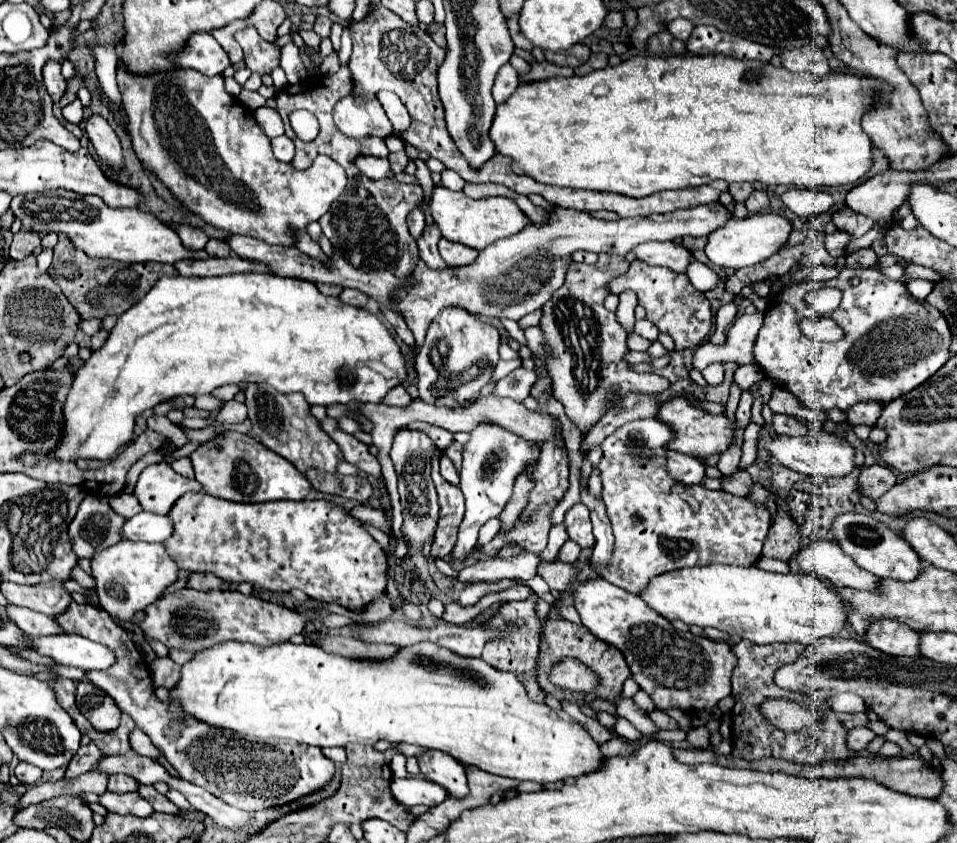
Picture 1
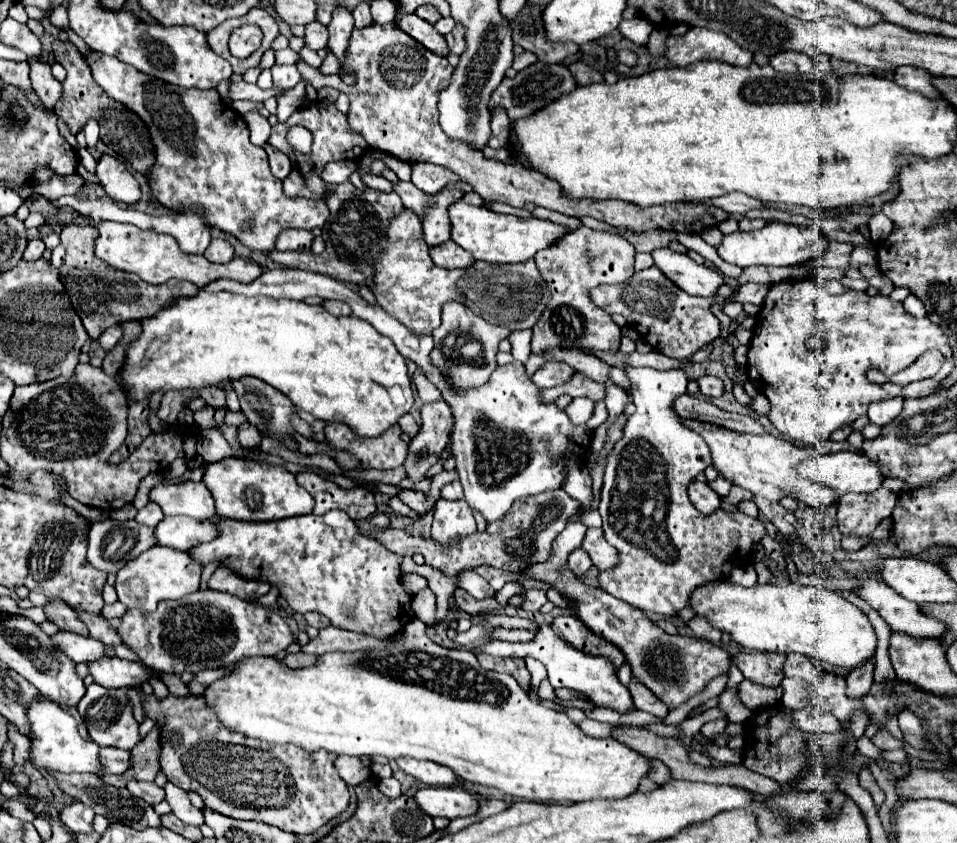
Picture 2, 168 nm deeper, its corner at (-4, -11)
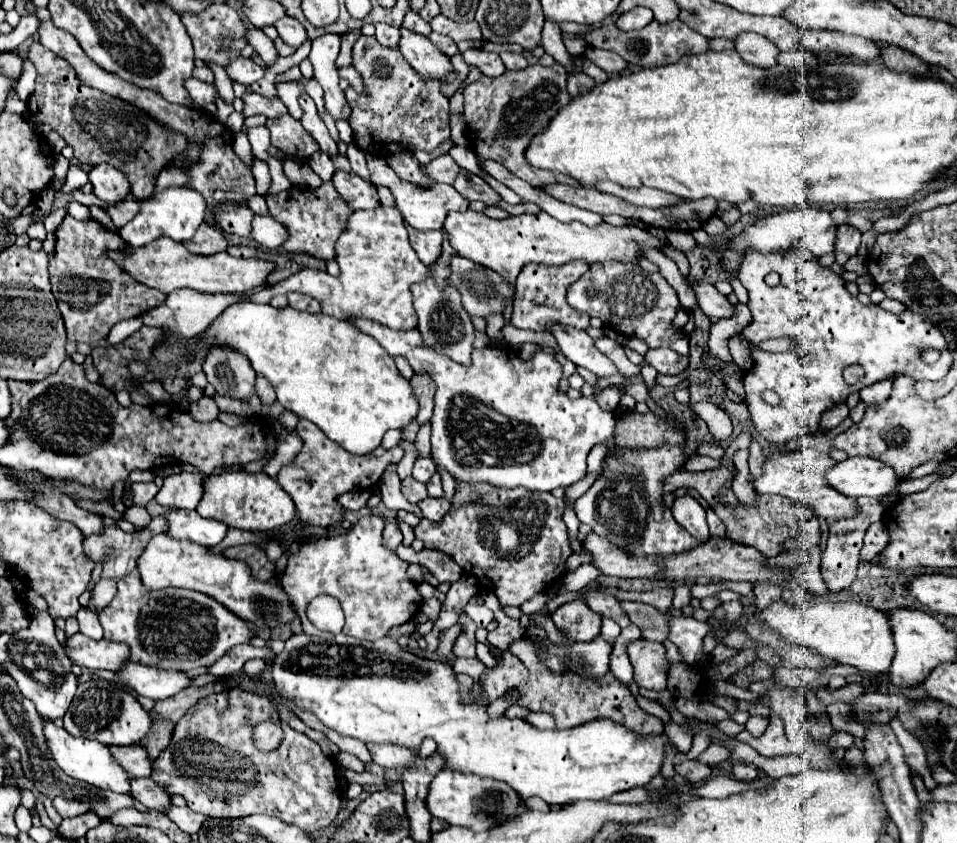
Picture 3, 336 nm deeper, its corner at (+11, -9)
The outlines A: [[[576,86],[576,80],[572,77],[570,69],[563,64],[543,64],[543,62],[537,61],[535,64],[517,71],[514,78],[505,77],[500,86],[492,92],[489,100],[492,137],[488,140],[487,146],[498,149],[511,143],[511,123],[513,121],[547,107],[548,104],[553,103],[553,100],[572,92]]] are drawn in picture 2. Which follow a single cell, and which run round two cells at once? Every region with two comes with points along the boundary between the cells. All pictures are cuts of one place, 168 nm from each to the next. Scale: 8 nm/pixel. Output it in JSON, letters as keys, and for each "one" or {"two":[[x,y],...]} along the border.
{"A":{"two":[[491,109],[495,106],[501,106],[512,121]]}}

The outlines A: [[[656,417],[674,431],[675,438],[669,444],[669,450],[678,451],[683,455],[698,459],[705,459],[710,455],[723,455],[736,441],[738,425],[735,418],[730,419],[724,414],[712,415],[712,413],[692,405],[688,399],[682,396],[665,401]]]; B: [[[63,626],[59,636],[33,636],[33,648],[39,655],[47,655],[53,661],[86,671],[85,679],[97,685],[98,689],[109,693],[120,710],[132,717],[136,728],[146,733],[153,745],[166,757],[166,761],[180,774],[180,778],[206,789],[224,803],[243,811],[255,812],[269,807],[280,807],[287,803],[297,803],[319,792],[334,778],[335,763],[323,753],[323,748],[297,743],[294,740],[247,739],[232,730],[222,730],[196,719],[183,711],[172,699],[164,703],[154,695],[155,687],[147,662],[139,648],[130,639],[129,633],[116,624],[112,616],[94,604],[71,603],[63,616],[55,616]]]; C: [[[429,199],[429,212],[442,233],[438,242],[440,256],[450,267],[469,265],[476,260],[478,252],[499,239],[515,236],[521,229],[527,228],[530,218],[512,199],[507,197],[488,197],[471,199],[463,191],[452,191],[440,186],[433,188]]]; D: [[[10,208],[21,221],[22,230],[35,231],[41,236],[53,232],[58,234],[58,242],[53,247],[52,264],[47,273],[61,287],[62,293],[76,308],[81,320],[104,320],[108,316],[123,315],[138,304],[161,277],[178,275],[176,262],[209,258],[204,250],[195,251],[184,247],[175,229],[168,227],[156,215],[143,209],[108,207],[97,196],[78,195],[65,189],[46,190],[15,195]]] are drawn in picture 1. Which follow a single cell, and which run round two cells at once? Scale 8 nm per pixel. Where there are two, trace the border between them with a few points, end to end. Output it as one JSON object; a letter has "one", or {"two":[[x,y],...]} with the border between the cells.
{"A":"one","B":{"two":[[62,632],[82,634],[106,645],[115,654],[115,663],[110,667],[86,672]]},"C":{"two":[[442,236],[461,244],[479,251]]},"D":{"two":[[58,235],[63,233],[76,247],[92,257],[115,259],[124,263],[174,264]]}}

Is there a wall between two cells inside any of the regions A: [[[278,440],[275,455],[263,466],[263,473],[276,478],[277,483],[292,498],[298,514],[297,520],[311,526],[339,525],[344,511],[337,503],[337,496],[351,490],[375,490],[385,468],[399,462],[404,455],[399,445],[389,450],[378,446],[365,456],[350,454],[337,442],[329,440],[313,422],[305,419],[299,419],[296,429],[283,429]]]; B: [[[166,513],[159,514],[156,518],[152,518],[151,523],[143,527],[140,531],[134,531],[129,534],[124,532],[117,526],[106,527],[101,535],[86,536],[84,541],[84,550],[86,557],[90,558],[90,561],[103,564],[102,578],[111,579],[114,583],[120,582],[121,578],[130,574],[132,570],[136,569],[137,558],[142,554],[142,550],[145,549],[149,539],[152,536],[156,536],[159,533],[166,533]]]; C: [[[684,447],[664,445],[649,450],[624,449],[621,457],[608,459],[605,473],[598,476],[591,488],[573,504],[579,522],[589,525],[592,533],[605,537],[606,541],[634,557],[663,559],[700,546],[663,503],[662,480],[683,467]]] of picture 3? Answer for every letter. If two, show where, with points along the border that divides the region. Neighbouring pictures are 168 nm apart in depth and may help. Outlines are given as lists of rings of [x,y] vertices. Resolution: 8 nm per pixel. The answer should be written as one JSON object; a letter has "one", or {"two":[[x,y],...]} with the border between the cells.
{"A":{"two":[[296,429],[302,445],[292,459],[278,470],[276,477]]},"B":"one","C":"one"}

